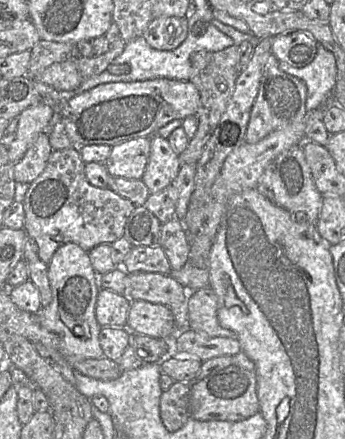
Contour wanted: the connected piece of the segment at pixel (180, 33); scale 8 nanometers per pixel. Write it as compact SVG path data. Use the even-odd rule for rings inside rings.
M159 17L153 19L142 37L157 50L174 50L189 32L187 17Z

